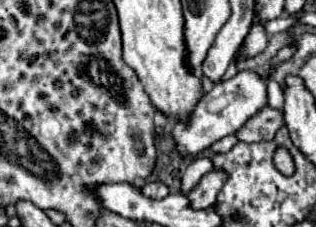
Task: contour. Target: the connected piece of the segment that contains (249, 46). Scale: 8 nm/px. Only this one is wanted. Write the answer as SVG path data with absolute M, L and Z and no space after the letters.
M254 18L254 26L252 26L250 34L248 34L248 36L246 36L246 40L244 40L242 58L250 58L250 56L260 54L260 52L266 48L266 44L268 44L268 40L266 40L264 26Z

